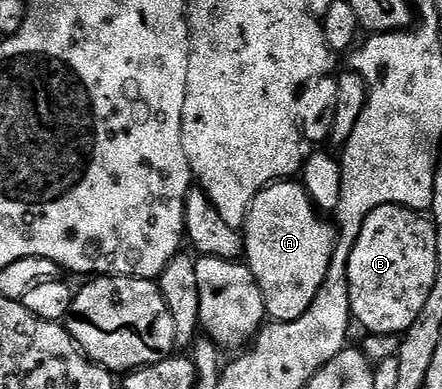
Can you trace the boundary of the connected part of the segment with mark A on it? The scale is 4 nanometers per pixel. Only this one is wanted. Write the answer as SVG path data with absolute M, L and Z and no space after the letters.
M299 180L273 182L253 200L247 222L241 227L245 265L253 272L267 305L267 318L276 322L297 320L313 304L337 241L337 230L323 218L315 201Z

